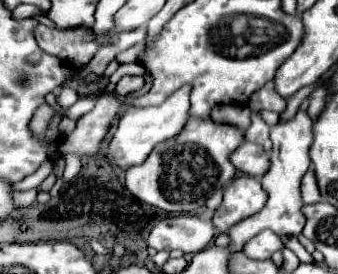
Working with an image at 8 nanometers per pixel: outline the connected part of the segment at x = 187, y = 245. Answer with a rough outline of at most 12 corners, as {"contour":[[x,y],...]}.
{"contour":[[192,214],[162,218],[148,236],[156,250],[196,254],[216,230]]}

